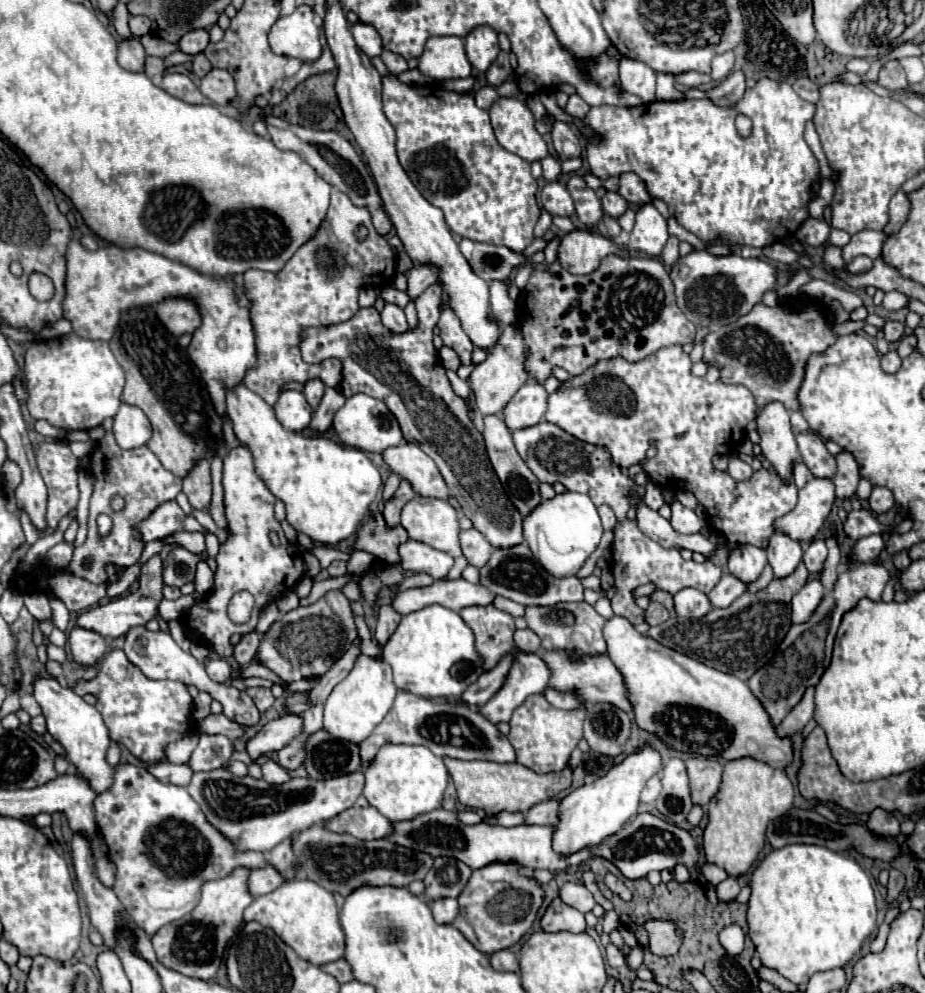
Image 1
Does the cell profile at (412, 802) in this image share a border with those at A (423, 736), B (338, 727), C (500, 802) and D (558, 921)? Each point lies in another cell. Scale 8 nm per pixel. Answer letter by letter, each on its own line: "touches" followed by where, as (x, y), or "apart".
A: touches (404, 743)
B: apart
C: touches (446, 769)
D: apart

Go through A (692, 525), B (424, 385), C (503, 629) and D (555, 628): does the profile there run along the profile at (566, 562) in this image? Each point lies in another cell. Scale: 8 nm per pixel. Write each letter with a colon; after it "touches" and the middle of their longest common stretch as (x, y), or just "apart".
A: apart
B: touches (521, 529)
C: apart
D: apart

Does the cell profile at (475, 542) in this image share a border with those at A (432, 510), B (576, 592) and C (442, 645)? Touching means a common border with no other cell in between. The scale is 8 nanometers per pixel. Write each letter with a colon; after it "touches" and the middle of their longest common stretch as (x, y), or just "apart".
A: touches (460, 543)
B: touches (488, 560)
C: apart

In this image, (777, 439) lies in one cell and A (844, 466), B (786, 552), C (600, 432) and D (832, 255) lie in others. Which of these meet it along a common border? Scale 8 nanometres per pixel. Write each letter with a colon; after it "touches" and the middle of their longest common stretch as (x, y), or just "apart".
A: apart
B: apart
C: touches (780, 476)
D: apart

